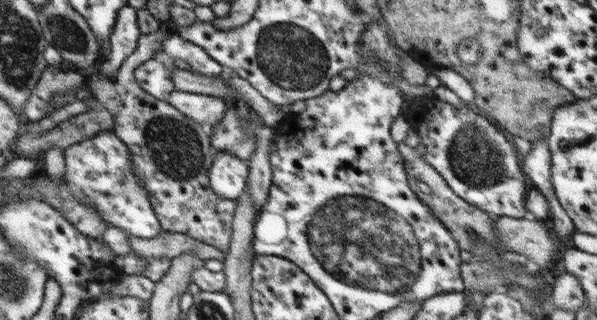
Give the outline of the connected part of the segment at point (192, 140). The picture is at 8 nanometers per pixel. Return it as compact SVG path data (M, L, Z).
M172 20L161 23L156 32L141 34L137 48L122 62L117 79L107 81L105 76L93 77L92 81L89 81L90 91L102 107L113 113L115 126L112 129L131 149L133 170L143 183L148 199L161 223L161 229L185 233L226 252L229 249L235 209L238 205L236 199L224 199L211 188L208 172L217 155L217 150L211 146L212 128L208 127L208 124L196 123L186 117L166 100L147 98L148 93L143 92L133 76L134 70L141 63L148 61L158 49L163 49L163 40L175 35L178 35L177 27Z

